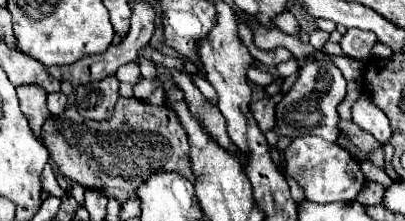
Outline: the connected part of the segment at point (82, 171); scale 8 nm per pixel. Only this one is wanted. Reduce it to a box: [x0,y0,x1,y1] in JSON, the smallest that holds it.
[40,97,194,203]

